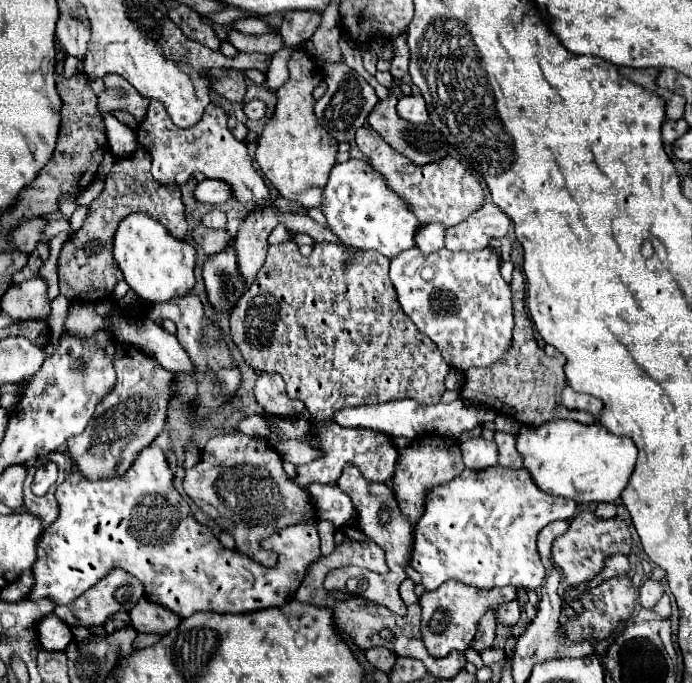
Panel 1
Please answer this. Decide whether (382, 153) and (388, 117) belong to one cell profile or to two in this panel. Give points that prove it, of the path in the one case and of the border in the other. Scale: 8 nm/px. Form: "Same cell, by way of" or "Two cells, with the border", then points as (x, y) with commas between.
Two cells, with the border (367, 125), (373, 128), (384, 139), (386, 144), (389, 144), (396, 152), (404, 155), (414, 164), (424, 165), (430, 162), (437, 162), (448, 155)

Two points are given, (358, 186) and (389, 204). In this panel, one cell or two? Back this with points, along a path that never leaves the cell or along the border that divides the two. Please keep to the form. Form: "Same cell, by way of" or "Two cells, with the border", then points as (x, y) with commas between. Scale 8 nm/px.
Same cell, by way of (376, 193)

